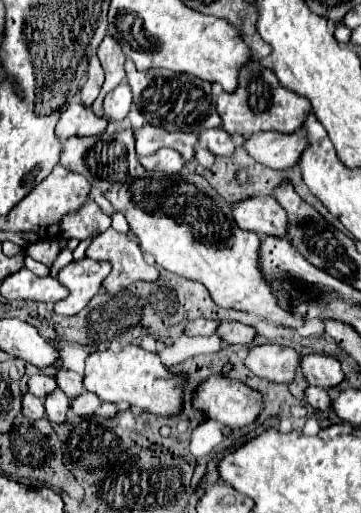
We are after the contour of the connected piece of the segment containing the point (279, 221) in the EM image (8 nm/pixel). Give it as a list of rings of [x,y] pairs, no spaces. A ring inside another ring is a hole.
[[[247,198],[233,206],[233,216],[237,226],[249,232],[257,232],[259,236],[279,236],[289,238],[287,230],[287,214],[273,198]]]

